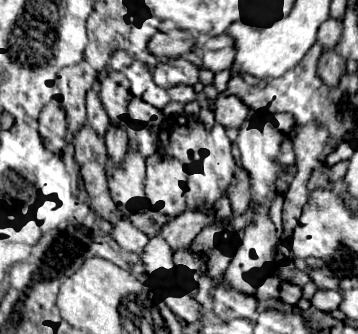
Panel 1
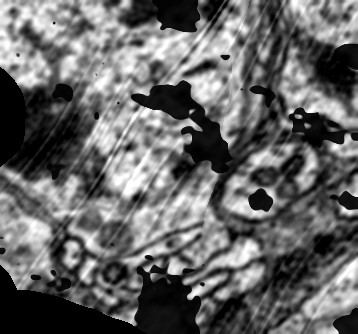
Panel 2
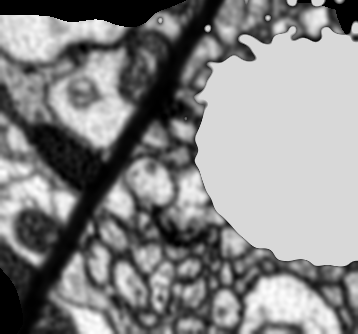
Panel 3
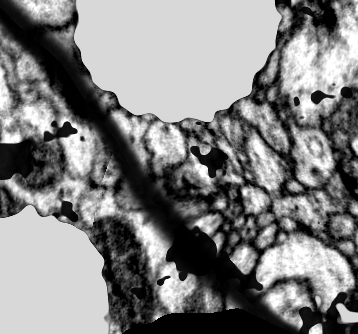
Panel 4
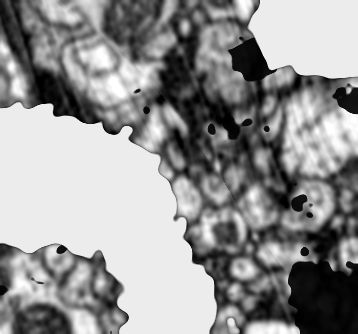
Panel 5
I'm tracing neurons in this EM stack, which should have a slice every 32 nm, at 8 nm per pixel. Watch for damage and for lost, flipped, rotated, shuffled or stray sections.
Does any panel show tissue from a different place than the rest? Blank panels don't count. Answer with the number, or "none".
2

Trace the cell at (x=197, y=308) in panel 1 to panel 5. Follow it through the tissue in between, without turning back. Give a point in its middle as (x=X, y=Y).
(x=158, y=48)

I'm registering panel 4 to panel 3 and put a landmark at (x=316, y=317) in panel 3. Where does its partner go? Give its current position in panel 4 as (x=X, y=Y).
(x=330, y=265)

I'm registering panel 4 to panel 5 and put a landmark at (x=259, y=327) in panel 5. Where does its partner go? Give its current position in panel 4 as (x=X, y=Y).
(x=274, y=259)

